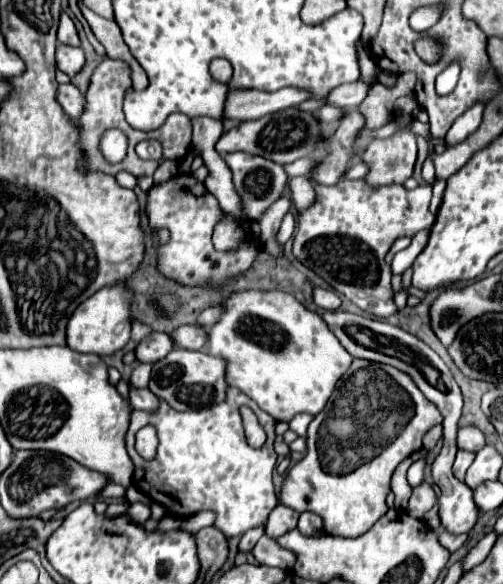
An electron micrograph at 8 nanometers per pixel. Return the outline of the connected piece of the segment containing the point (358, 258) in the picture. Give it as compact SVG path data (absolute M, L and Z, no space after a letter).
M340 180L334 186L314 188L314 206L298 216L294 256L360 310L380 318L392 316L396 312L390 286L392 272L384 256L396 238L412 238L422 228L434 224L434 216L428 210L432 188L418 186L416 190L406 190L402 186L382 186L372 190L364 180Z

